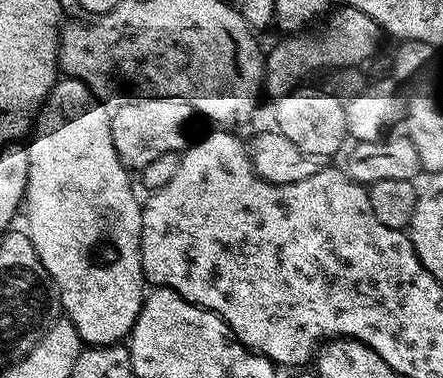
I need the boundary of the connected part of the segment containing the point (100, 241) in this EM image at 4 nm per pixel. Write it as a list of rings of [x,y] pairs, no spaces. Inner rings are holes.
[[[61,78],[53,85],[53,89],[49,92],[49,97],[45,99],[35,121],[37,137],[31,142],[28,141],[27,144],[29,149],[29,181],[23,201],[23,220],[25,216],[26,224],[24,227],[35,246],[35,254],[39,254],[39,262],[43,262],[47,274],[52,278],[53,284],[57,288],[60,311],[72,322],[82,341],[89,346],[122,343],[132,332],[147,295],[147,281],[141,265],[141,210],[143,204],[140,199],[137,201],[137,196],[133,193],[133,180],[129,177],[132,176],[130,169],[125,167],[115,150],[115,142],[111,138],[110,109],[108,107],[105,109],[101,104],[104,103],[94,96],[86,84],[78,80]]]

